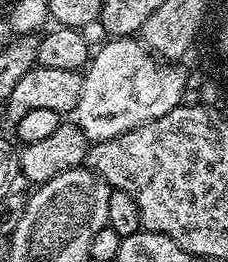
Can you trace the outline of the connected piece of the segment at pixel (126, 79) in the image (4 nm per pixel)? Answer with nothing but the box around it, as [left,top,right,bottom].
[74,37,184,143]

